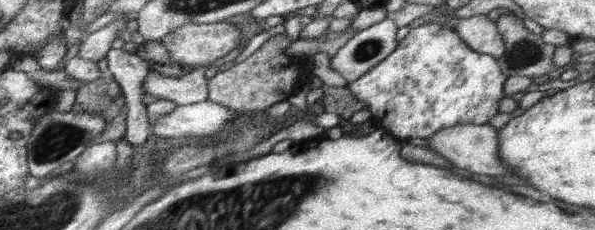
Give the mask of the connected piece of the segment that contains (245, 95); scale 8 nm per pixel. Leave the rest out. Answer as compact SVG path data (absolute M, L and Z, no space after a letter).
M284 32L271 37L243 63L236 64L208 79L207 100L234 110L257 111L288 100L293 96L293 91L297 89L299 83L308 86L309 78L313 75L308 61L302 57L283 54L283 50L292 43L287 36Z

